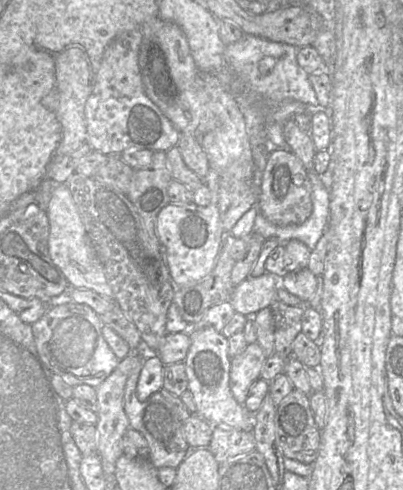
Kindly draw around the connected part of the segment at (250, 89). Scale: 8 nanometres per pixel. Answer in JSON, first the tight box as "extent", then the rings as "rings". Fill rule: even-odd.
{"extent":[224,34,320,149],"rings":[[[245,34],[224,51],[225,65],[244,89],[245,101],[255,107],[265,120],[264,131],[272,148],[289,149],[284,138],[284,123],[268,121],[273,108],[285,101],[299,101],[309,107],[320,106],[309,81],[309,74],[297,62],[297,52],[296,46]]]}

